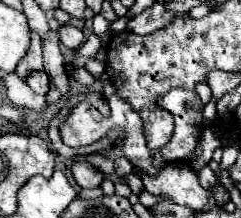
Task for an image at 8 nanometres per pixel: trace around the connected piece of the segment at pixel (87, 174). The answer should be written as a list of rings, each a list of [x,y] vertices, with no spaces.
[[[89,161],[73,163],[71,171],[73,171],[73,177],[75,177],[79,187],[99,187],[103,183],[103,179],[105,179],[103,173],[99,169],[95,169]]]

